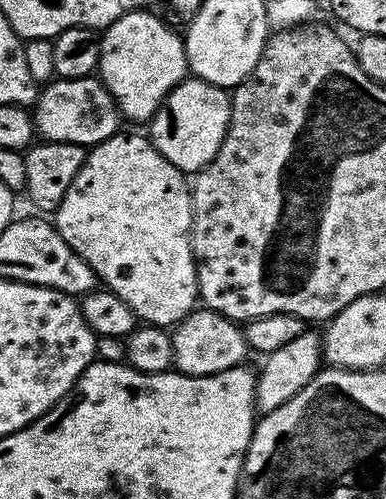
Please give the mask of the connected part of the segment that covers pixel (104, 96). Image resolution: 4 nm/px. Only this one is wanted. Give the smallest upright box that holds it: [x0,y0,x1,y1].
[32,76,120,148]

